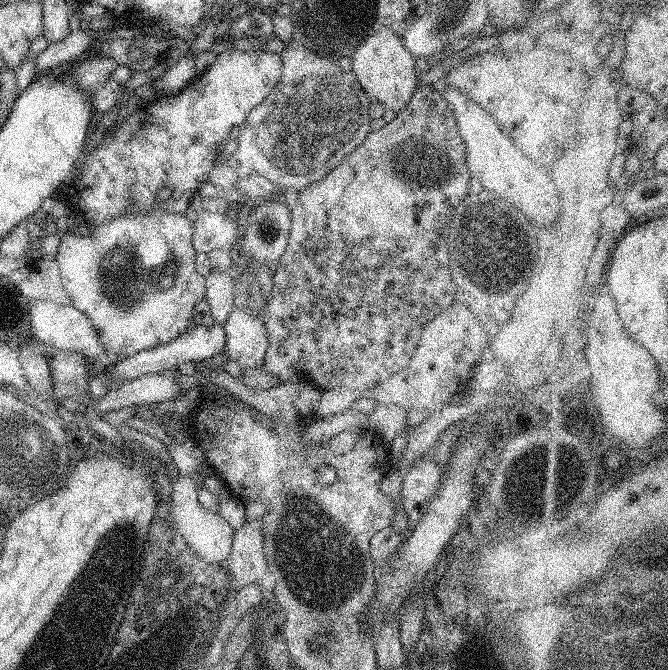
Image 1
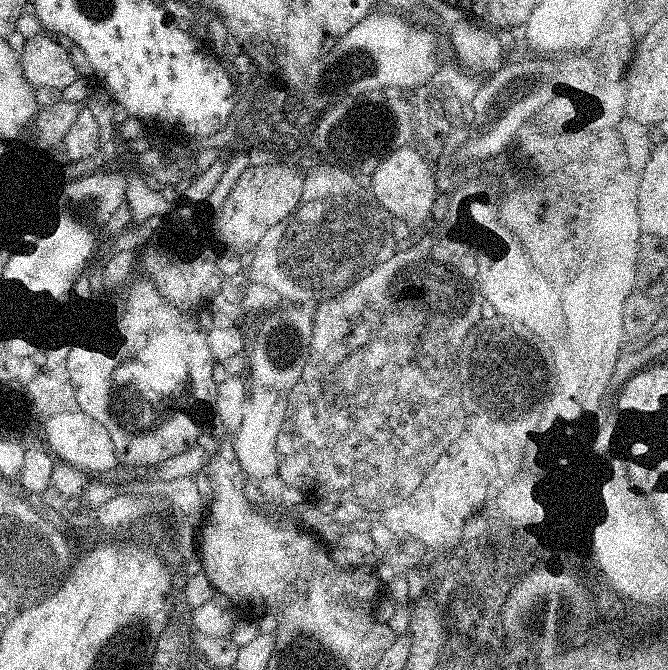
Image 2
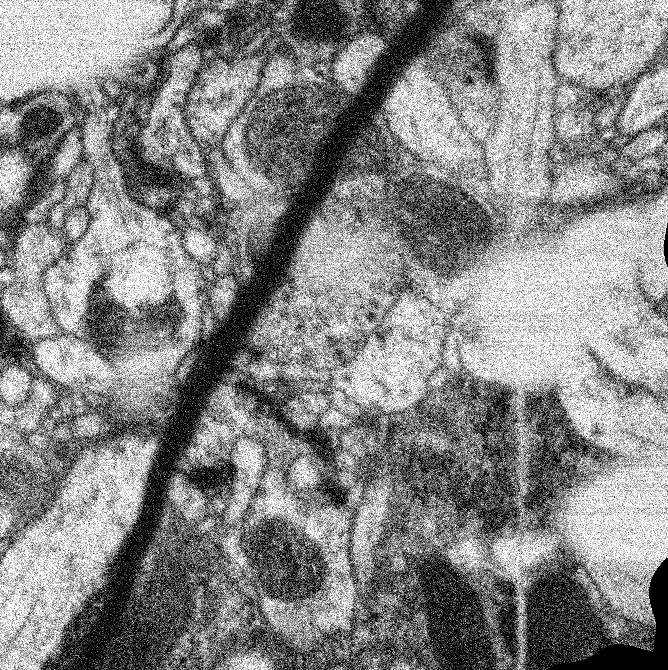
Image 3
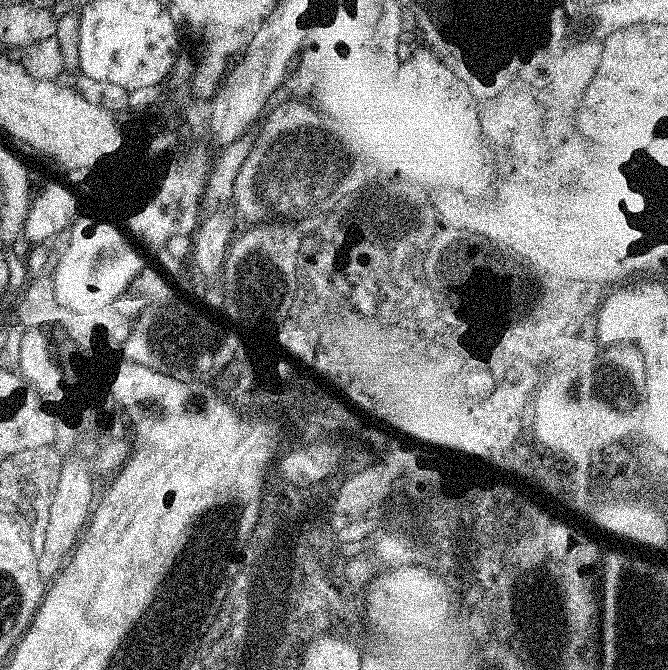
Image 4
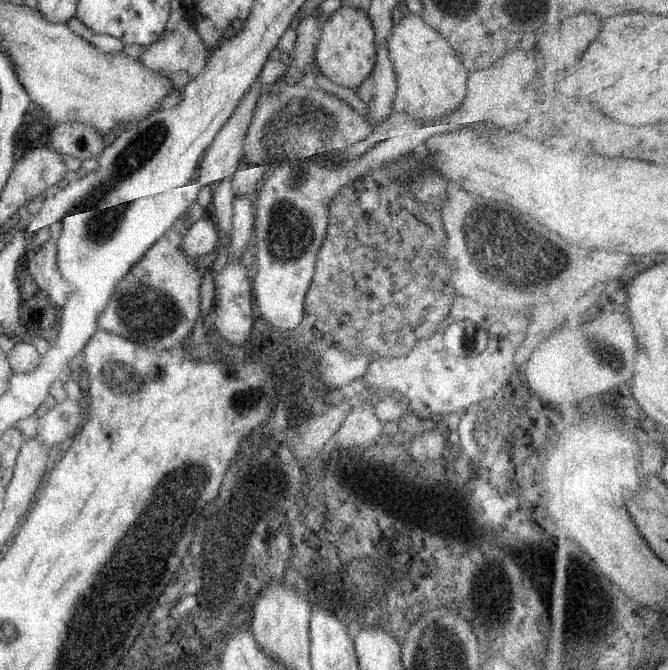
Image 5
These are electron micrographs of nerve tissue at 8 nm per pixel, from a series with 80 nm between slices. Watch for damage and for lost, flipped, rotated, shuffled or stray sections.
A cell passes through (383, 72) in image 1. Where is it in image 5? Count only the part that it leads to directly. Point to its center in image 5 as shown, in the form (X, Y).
(345, 52)

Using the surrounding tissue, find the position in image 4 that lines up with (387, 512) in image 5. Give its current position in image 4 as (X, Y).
(433, 528)

